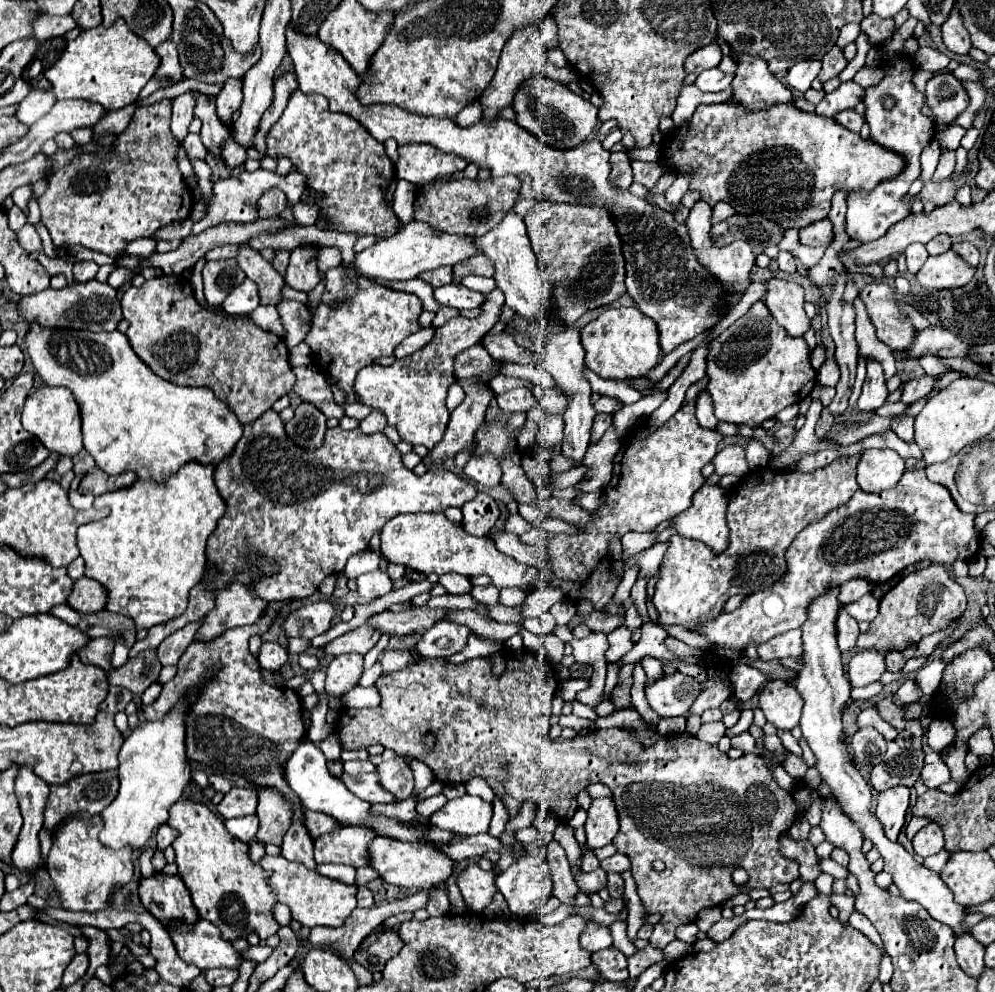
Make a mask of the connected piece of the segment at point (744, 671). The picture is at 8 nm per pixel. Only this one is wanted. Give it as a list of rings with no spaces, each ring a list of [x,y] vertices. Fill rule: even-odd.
[[[737,665],[733,667],[729,675],[733,687],[735,687],[735,699],[749,701],[753,695],[757,695],[763,687],[763,683],[769,679],[759,669],[753,669],[749,665]]]

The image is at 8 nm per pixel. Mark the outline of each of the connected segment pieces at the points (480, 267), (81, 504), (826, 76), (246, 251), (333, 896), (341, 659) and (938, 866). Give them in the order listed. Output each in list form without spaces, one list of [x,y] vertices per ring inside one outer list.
[[[475,255],[471,259],[465,259],[457,265],[453,265],[453,283],[461,283],[463,277],[467,277],[467,275],[493,277],[493,273],[495,273],[493,263],[485,255]]]
[[[68,490],[71,505],[78,510],[86,510],[93,506],[95,497],[91,494],[81,494],[78,491]]]
[[[833,47],[833,49],[823,57],[823,67],[821,67],[817,79],[819,79],[821,83],[825,83],[825,81],[829,81],[831,77],[837,77],[837,75],[845,69],[845,65],[847,65],[847,59],[845,59],[843,51],[841,51],[839,47]]]
[[[247,243],[239,245],[237,253],[237,263],[247,275],[247,279],[255,281],[259,285],[259,297],[261,303],[273,303],[277,305],[281,301],[281,287],[283,287],[283,277],[277,275],[277,271],[271,267],[269,261],[261,257],[259,251],[249,247]]]
[[[265,855],[259,863],[263,869],[267,869],[271,873],[267,877],[267,883],[269,883],[271,891],[275,893],[277,901],[285,903],[291,909],[291,917],[295,921],[299,921],[303,927],[309,927],[309,929],[317,927],[317,925],[341,927],[345,923],[345,919],[351,915],[351,911],[357,907],[357,899],[355,899],[357,887],[355,885],[347,885],[337,879],[323,877],[315,871],[309,871],[301,863],[287,861],[283,855],[279,855],[279,857]]]
[[[339,655],[331,661],[331,665],[327,667],[327,679],[325,679],[325,687],[327,693],[331,695],[343,695],[347,693],[361,677],[363,671],[363,661],[361,655]]]
[[[941,849],[939,853],[935,853],[935,855],[929,855],[929,857],[925,859],[925,863],[923,863],[923,865],[925,865],[927,869],[933,869],[933,871],[941,873],[941,871],[943,871],[943,867],[947,865],[949,857],[951,857],[951,853],[949,853],[949,851],[945,851],[945,849]]]

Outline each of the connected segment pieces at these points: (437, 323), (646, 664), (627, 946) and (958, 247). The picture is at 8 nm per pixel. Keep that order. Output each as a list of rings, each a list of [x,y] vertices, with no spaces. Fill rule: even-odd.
[[[441,307],[439,311],[437,311],[437,315],[435,315],[435,319],[433,319],[433,327],[435,329],[439,329],[441,325],[445,325],[449,319],[453,319],[453,317],[457,317],[459,315],[459,309],[451,309],[451,307]]]
[[[647,655],[641,661],[642,667],[645,670],[649,680],[657,679],[662,676],[663,670],[661,663],[657,659]]]
[[[616,921],[610,926],[610,929],[613,938],[613,946],[619,949],[626,957],[629,957],[638,951],[627,936],[626,921]]]
[[[969,241],[953,243],[951,249],[953,249],[963,261],[967,261],[971,267],[977,267],[977,263],[979,263],[979,251],[977,251],[977,247],[975,247],[973,243],[969,243]]]

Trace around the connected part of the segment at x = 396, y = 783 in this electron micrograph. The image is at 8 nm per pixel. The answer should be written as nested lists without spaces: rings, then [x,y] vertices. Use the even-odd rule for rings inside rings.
[[[397,755],[395,759],[377,765],[383,787],[387,787],[387,791],[391,791],[393,795],[399,795],[399,801],[407,799],[413,791],[413,771],[409,767],[409,761],[409,757]]]

